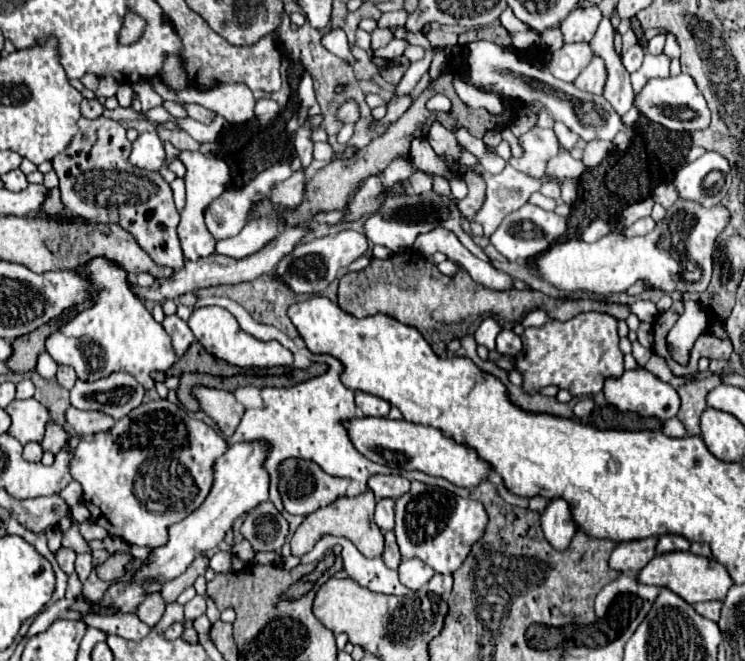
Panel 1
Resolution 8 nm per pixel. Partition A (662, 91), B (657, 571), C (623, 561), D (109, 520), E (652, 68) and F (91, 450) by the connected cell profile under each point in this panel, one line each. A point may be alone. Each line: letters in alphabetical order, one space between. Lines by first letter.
A
B
C
D F
E

